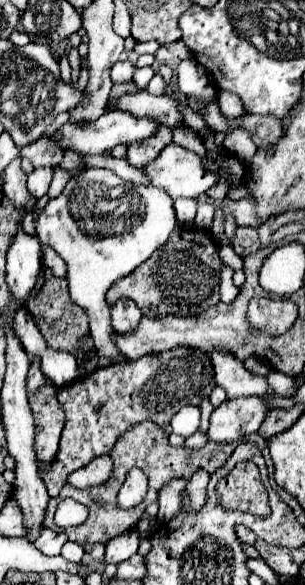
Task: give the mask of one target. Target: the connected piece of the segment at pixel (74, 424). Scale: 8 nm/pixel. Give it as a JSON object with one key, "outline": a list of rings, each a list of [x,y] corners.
{"outline":[[[177,346],[173,350],[165,350],[165,352],[157,352],[157,354],[145,354],[139,360],[115,362],[115,364],[109,364],[105,368],[97,368],[91,376],[81,378],[81,380],[65,386],[65,388],[59,388],[57,398],[59,398],[61,406],[65,408],[67,422],[65,422],[65,428],[61,434],[59,452],[57,452],[55,460],[51,462],[51,468],[41,474],[49,494],[59,496],[59,490],[67,484],[67,476],[71,472],[87,466],[97,456],[109,454],[115,440],[121,434],[125,434],[125,430],[129,430],[129,426],[151,420],[163,428],[165,424],[171,422],[171,418],[179,412],[181,406],[199,404],[201,398],[211,394],[213,386],[215,386],[215,380],[213,380],[213,366],[209,362],[209,356],[197,348]]]}

